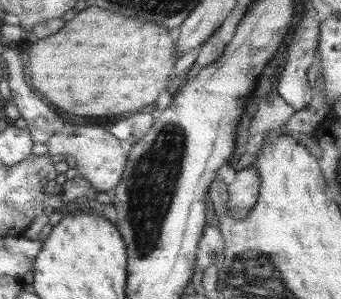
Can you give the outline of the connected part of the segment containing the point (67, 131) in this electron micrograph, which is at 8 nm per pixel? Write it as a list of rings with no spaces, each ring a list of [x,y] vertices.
[[[63,125],[46,142],[49,155],[60,159],[71,155],[77,167],[72,174],[79,174],[99,192],[110,193],[120,183],[126,164],[128,153],[121,148],[121,143],[107,130],[107,125]]]

